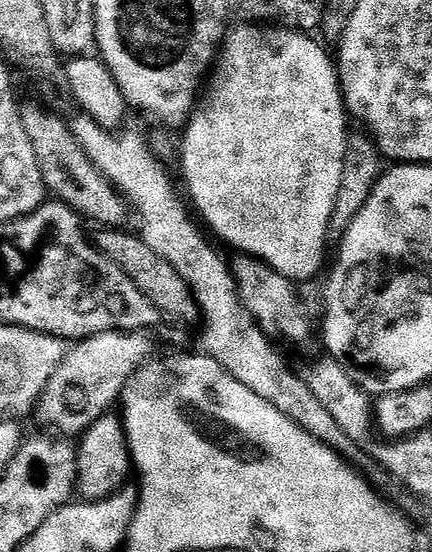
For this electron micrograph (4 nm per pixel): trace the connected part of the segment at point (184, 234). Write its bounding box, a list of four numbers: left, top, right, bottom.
[69,114,397,494]

